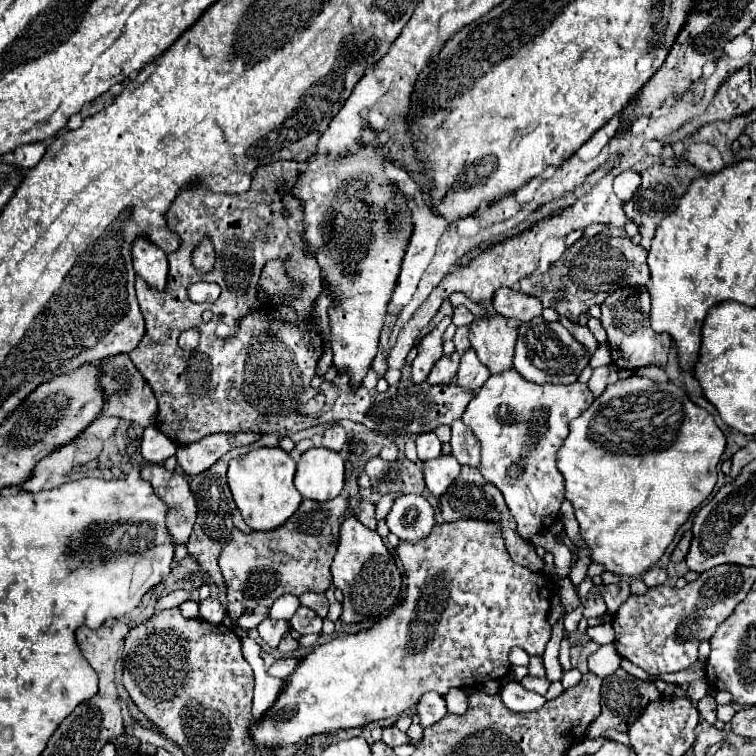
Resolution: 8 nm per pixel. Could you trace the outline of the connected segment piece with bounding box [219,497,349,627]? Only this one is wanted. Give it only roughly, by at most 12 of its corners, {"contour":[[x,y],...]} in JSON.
{"contour":[[303,499],[221,549],[229,619],[327,591],[349,501]]}

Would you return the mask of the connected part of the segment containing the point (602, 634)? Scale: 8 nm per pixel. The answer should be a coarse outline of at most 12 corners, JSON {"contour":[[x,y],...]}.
{"contour":[[609,623],[587,631],[599,645],[613,643],[613,627]]}

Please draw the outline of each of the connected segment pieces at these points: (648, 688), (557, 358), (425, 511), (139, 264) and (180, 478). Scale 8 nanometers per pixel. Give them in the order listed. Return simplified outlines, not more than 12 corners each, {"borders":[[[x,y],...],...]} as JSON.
{"borders":[[[617,669],[603,679],[601,713],[589,739],[627,731],[661,693]],[[559,321],[521,323],[521,373],[575,383],[587,349]],[[403,495],[387,515],[401,541],[417,543],[435,525],[423,495]],[[145,237],[133,241],[131,259],[139,277],[165,289],[167,255]],[[145,465],[155,495],[169,505],[167,529],[187,543],[197,505],[185,475]]]}

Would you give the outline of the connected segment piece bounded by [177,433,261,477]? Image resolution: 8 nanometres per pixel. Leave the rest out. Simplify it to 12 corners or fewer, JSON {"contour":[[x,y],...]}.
{"contour":[[215,433],[177,445],[185,475],[207,471],[221,455],[251,445],[259,433]]}

